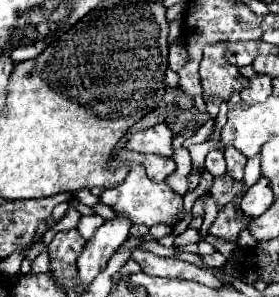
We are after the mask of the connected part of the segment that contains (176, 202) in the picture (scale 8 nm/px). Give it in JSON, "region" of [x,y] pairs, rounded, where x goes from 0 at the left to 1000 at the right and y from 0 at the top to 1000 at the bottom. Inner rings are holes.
{"region":[[[455,542],[448,549],[462,562],[462,582],[448,596],[448,609],[405,636],[376,636],[355,670],[369,684],[384,684],[419,724],[448,724],[462,731],[477,751],[498,751],[498,758],[556,758],[556,751],[606,751],[606,758],[627,758],[634,751],[634,717],[642,704],[656,697],[656,663],[620,650],[606,636],[599,616],[548,616],[527,589],[520,589],[520,569],[491,549],[491,542]]]}

